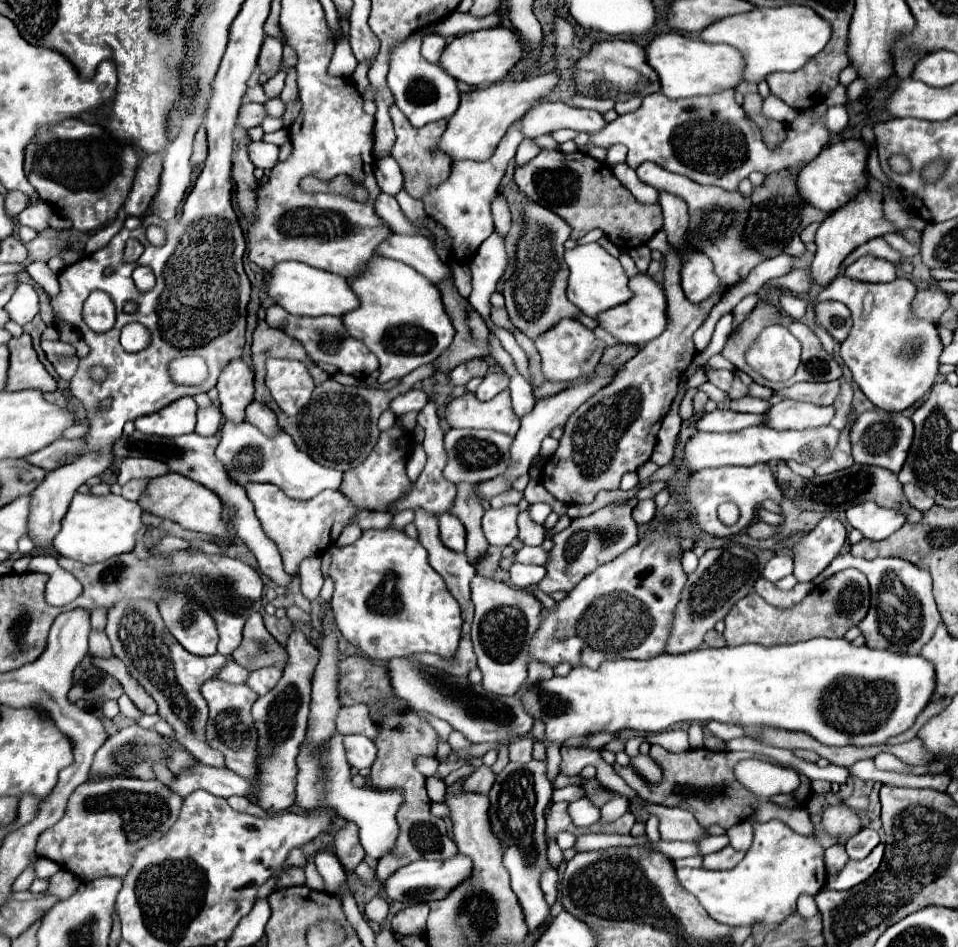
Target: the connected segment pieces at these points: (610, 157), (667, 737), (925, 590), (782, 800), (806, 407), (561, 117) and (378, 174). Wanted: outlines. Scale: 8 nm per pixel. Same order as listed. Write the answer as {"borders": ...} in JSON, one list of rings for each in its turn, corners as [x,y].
{"borders":[[[[612,145],[608,149],[608,155],[606,155],[606,163],[612,167],[612,165],[618,165],[618,163],[624,163],[626,161],[626,153],[628,149],[624,145]]],[[[672,729],[672,731],[662,731],[662,733],[656,733],[656,735],[650,735],[648,743],[662,745],[664,749],[674,751],[674,753],[690,749],[690,745],[688,745],[688,733],[682,731],[682,729]]],[[[850,553],[836,555],[834,561],[818,575],[812,579],[814,585],[820,585],[824,579],[830,575],[854,567],[862,571],[872,589],[872,599],[870,599],[870,611],[866,619],[860,621],[860,629],[866,637],[866,645],[872,649],[888,649],[888,651],[900,651],[900,653],[920,653],[920,647],[928,643],[932,637],[932,631],[940,623],[940,613],[936,609],[934,597],[932,597],[932,577],[928,569],[920,569],[910,561],[898,559],[898,557],[878,557],[878,559],[860,559]]],[[[800,773],[800,787],[794,793],[774,795],[772,801],[784,807],[804,807],[808,795],[810,795],[810,781],[806,779],[806,775]]],[[[784,399],[778,405],[772,405],[768,411],[768,423],[774,429],[808,429],[808,427],[822,427],[830,425],[836,413],[834,405],[820,407],[814,403],[802,403]]],[[[562,101],[556,103],[538,103],[524,115],[520,123],[520,131],[526,139],[534,139],[540,135],[550,135],[556,129],[576,129],[576,131],[600,131],[604,127],[604,117],[594,109],[578,109],[570,107]]],[[[392,157],[376,161],[374,175],[382,192],[396,195],[402,189],[402,171]]]]}

